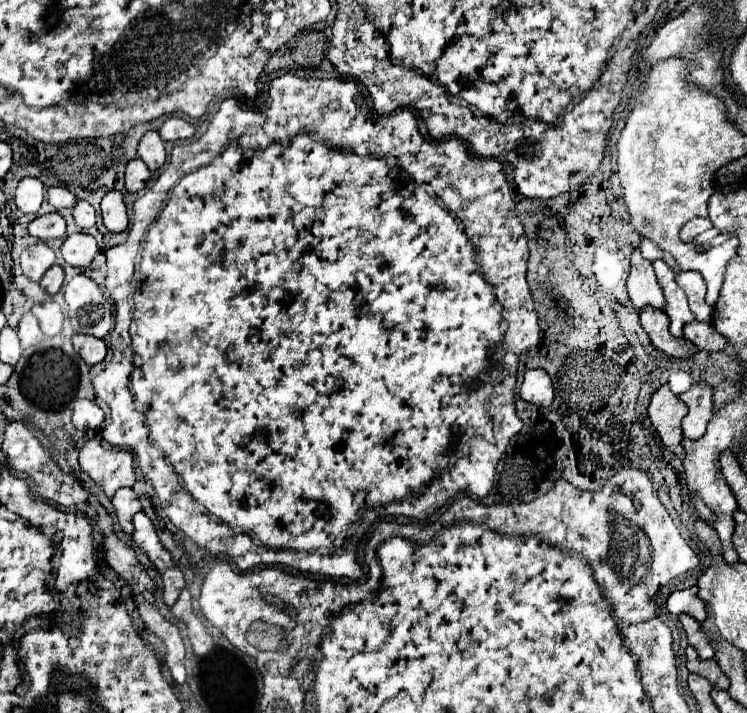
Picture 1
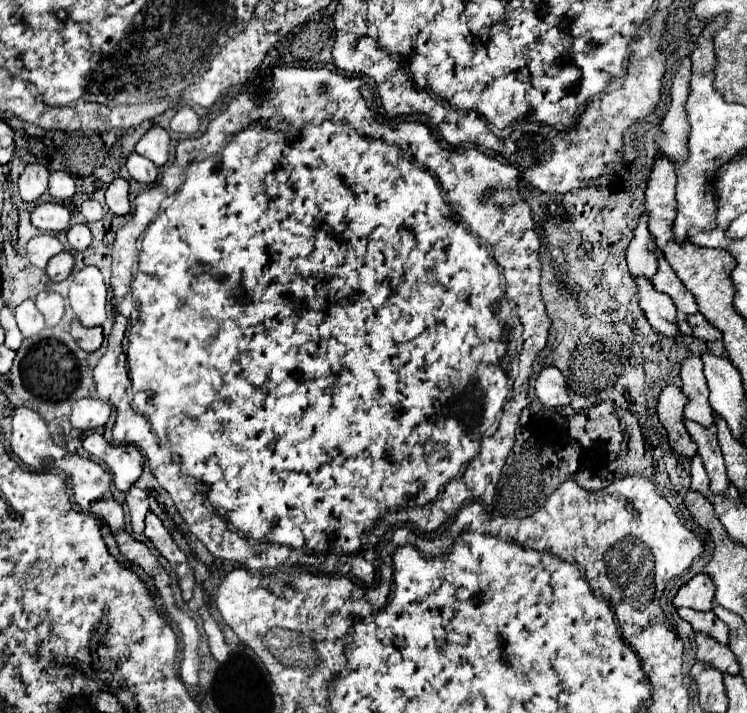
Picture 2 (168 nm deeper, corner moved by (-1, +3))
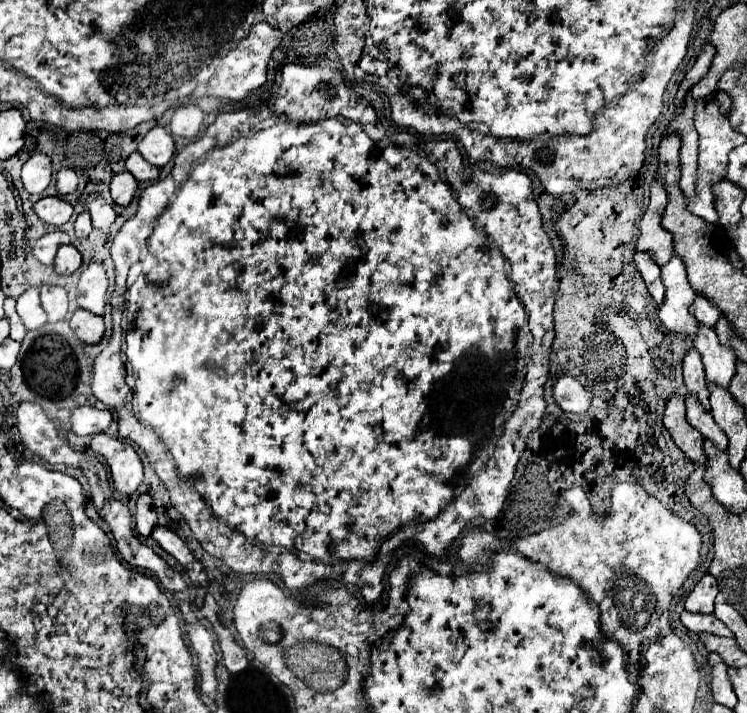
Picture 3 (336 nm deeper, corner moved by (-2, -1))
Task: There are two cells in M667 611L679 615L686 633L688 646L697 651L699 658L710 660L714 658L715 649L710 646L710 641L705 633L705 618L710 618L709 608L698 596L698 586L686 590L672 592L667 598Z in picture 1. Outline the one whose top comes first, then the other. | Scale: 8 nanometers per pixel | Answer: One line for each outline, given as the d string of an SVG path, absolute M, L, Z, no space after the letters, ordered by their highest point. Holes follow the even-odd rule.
M698 586L686 590L672 592L667 598L667 611L674 615L687 614L701 625L707 624L705 618L710 618L709 608L698 596Z
M680 614L678 617L687 635L688 646L697 651L699 658L704 660L714 658L716 650L710 646L710 641L705 633L705 625L701 625L687 614Z

